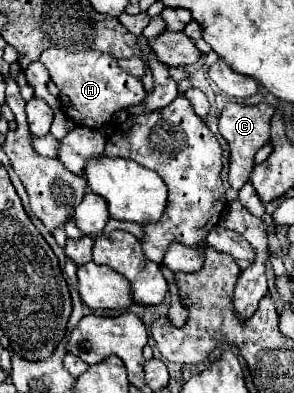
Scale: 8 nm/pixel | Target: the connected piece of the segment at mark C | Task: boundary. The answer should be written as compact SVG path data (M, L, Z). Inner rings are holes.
M229 102L223 112L219 114L219 132L229 144L229 184L235 190L241 190L243 184L249 180L249 174L253 170L253 158L255 152L269 142L271 136L271 118L275 110L267 104L257 106L241 106L237 102Z

